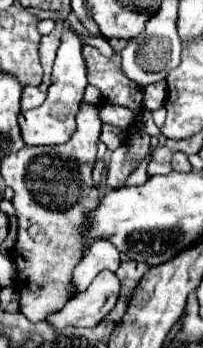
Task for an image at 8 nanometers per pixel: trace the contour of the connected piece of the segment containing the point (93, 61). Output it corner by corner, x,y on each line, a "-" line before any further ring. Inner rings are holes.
85,46
83,54
87,62
89,82
101,90
103,98
109,104
127,106
129,110
139,114
143,108
143,92
139,86
127,80
121,66
113,58
105,58
97,48
91,46

